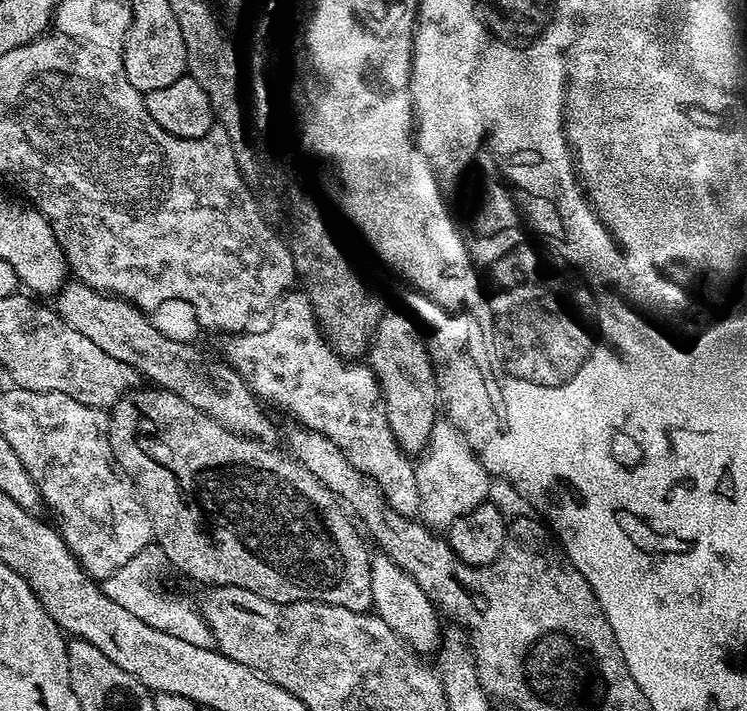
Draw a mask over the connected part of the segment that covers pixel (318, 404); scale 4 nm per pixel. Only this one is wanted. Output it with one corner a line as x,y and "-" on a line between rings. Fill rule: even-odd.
293,290
291,292
285,292
271,309
270,317
271,316
272,321
269,322
268,328
262,329
261,332
248,330
243,334
233,335
231,339
229,339
232,341
228,344
227,363
230,364
235,372
246,382
246,386
256,395
257,400
263,402
265,405
271,406
271,404
273,404
274,407
281,408
284,412
289,412
289,414
296,419
295,423
297,425
311,429
328,438
330,442
334,442
334,446
344,452
344,457
346,457
363,476
368,476
369,479
373,480
374,483
379,486
384,495
385,502
388,503
395,512
407,518
419,517
419,492
418,482
416,481
416,470
413,463
409,460
409,457
400,451
400,447
390,430
390,424
386,422
386,404
382,398
380,384
376,381
376,376
372,373
372,369
368,367
367,363
349,362
345,360
343,356
338,356
332,351
331,346
328,345
328,341
324,339
320,331
319,324
316,322
316,315
312,310
312,304
308,300
308,297
304,295
303,291

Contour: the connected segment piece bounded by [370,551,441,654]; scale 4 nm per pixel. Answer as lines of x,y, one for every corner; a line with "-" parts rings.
377,551
370,562
370,588
375,615
380,616
382,622
386,622
386,626
390,626
394,630
394,634
401,636
413,652
425,654
424,652
432,652
436,647
438,647
437,649
441,647
441,617
438,615
436,605
406,574
404,568
394,566
394,562
390,562
390,558
382,551

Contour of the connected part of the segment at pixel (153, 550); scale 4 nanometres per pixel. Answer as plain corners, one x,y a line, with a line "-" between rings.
153,542
134,558
130,558
130,562
122,566
122,570
99,581
99,586
106,598
110,598
110,602
118,602
122,610
130,610
130,614
134,614
134,618
142,618
146,626
154,626
154,630
162,630
166,634
174,634
174,638
182,638
182,642
190,642
190,646
213,647
212,631
205,622
204,613
197,601
195,604
192,600
179,600
164,590
164,568
166,569
164,551

